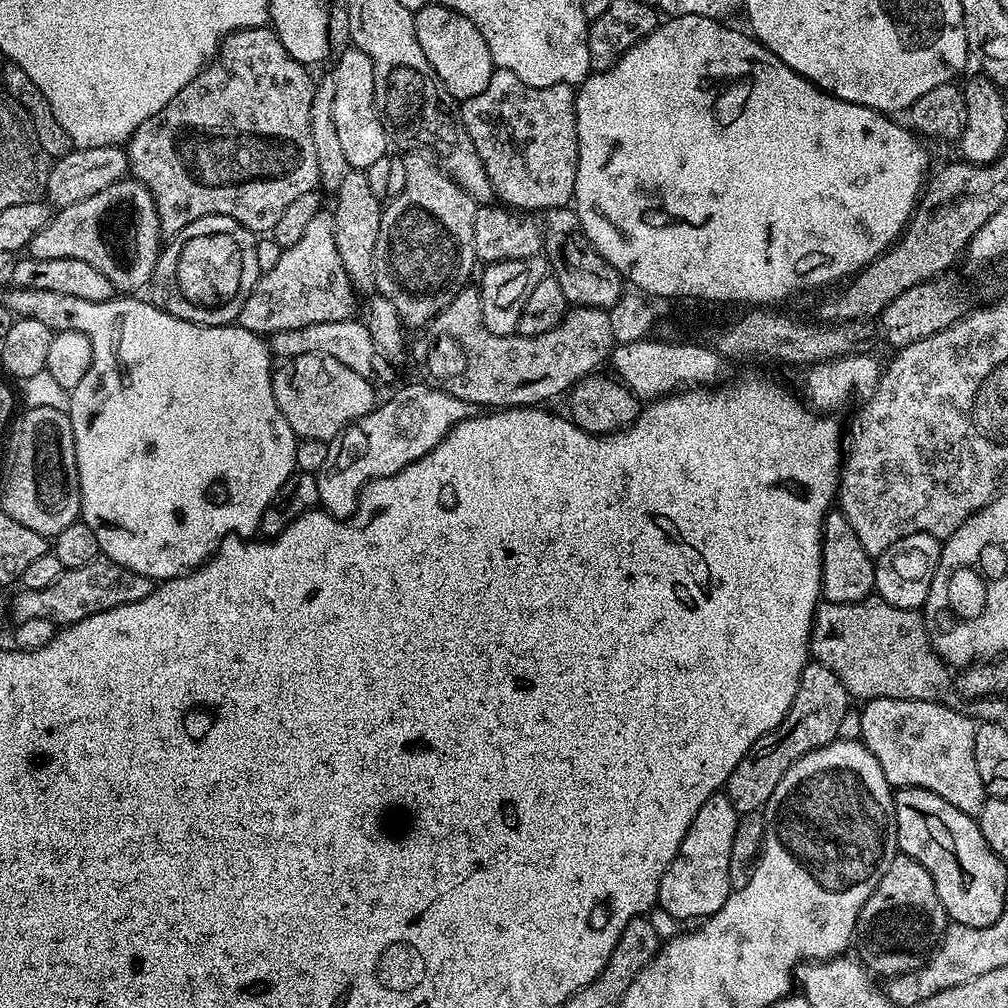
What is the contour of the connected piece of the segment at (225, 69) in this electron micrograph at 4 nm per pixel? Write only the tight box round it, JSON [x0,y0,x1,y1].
[126,27,320,237]

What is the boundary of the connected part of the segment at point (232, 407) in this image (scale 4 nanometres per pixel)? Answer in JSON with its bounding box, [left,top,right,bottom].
[2,286,298,582]

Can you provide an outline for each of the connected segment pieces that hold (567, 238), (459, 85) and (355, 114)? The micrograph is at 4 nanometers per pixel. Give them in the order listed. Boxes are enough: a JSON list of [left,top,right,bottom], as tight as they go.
[[543,207,622,309],[414,2,496,102],[331,46,390,170]]

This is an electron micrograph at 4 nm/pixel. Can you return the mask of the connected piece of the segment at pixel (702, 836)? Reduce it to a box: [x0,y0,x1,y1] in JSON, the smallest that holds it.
[656,794,741,921]

